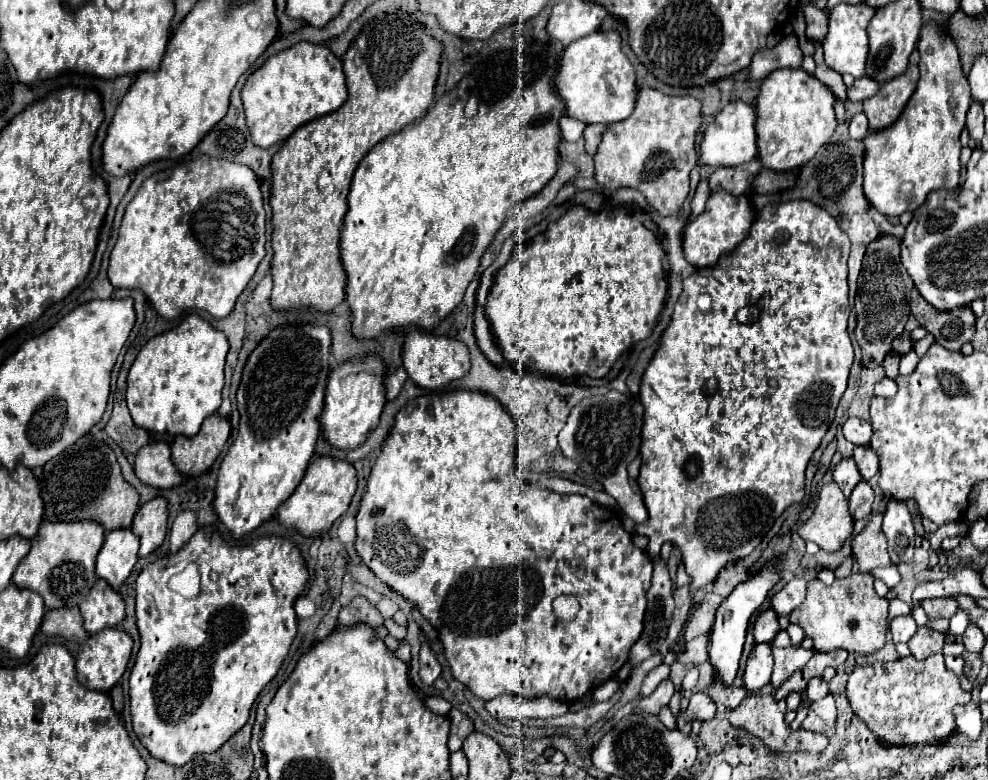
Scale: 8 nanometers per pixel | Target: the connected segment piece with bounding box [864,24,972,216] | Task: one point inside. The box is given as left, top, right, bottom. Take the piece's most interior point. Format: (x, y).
(920, 152)

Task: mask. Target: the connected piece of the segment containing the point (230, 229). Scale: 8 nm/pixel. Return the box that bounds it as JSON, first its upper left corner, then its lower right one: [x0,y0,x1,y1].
[108,156,266,320]

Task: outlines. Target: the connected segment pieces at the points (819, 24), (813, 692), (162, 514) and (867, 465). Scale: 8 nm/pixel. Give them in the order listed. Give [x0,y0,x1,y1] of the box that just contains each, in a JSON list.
[[804,8,828,42],[806,678,828,702],[132,496,168,556],[854,444,878,480]]

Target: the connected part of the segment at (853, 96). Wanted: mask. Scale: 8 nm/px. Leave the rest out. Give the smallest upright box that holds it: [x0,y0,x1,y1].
[848,76,880,100]

